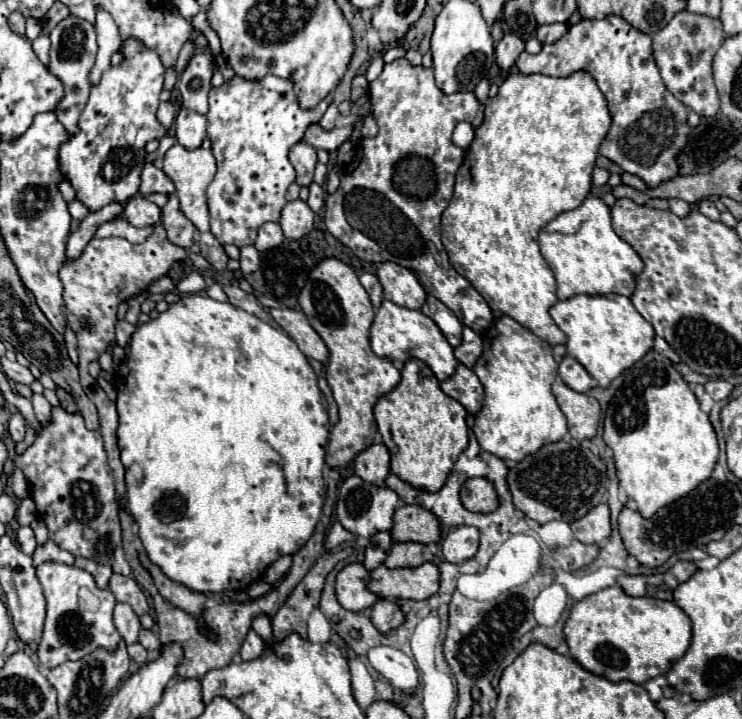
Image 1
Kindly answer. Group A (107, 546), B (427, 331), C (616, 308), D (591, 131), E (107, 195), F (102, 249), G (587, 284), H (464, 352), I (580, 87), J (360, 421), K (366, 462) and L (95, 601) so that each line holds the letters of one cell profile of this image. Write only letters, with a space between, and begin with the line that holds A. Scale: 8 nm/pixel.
A
B
C
D I
E
F
G
H
J
K
L

